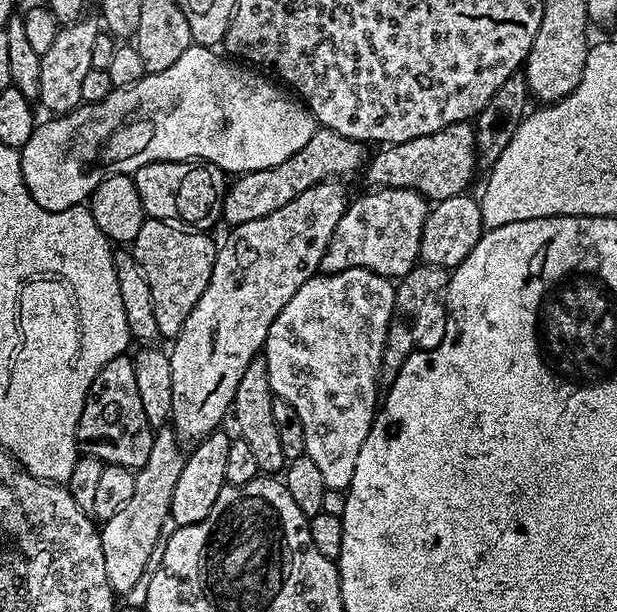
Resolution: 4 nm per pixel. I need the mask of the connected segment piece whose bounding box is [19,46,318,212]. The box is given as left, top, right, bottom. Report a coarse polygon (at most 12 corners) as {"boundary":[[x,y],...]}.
{"boundary":[[191,46],[19,149],[34,202],[163,160],[273,168],[316,133],[279,83]]}

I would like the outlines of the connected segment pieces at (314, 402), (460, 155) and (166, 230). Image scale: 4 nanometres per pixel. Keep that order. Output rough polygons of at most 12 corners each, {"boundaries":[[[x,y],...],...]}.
{"boundaries":[[[317,274],[262,355],[328,488],[378,411],[396,284]],[[467,120],[389,144],[369,185],[429,202],[465,195],[478,169]],[[145,219],[130,245],[161,337],[186,326],[210,282],[208,232]]]}

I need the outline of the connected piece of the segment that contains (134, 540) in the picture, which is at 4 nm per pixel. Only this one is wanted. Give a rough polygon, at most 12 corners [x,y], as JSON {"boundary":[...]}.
{"boundary":[[152,437],[134,495],[100,528],[113,592],[141,587],[170,520],[185,449]]}

